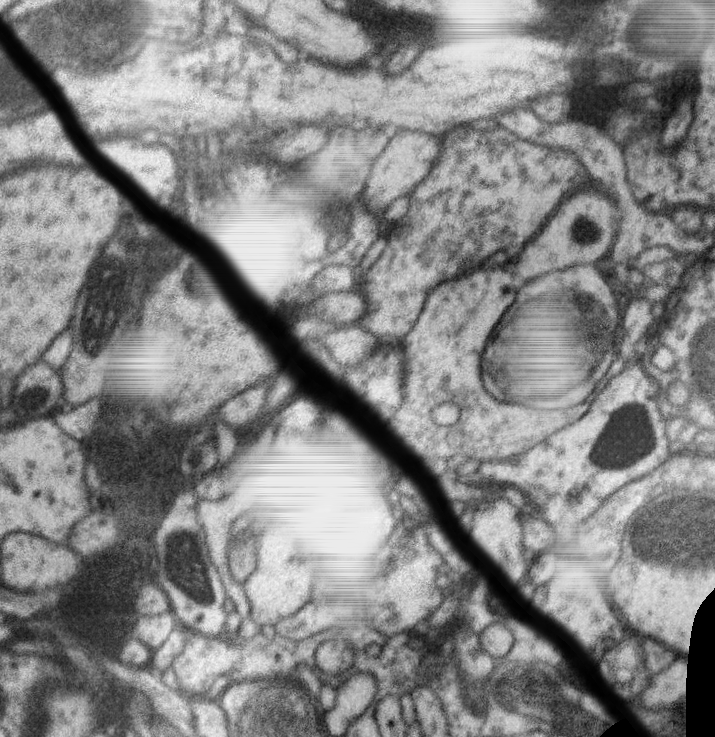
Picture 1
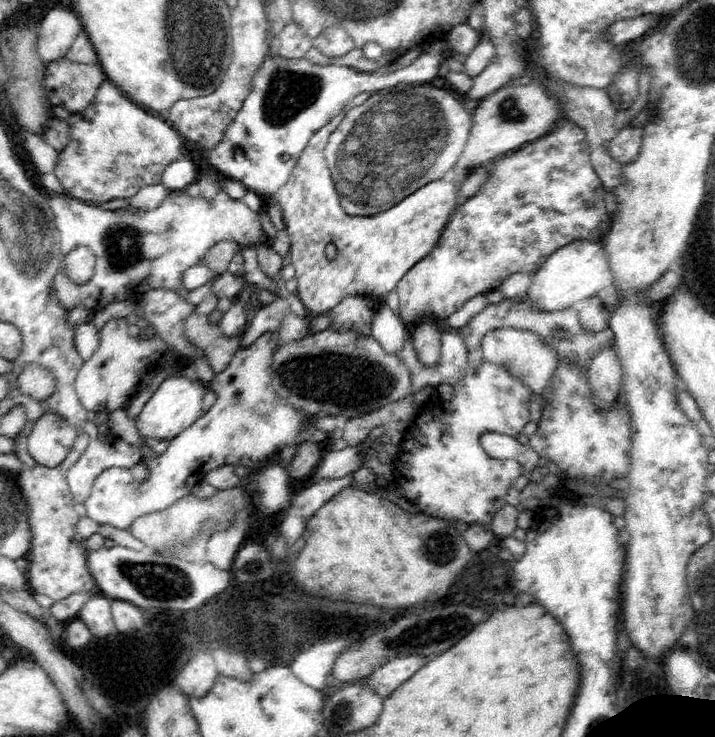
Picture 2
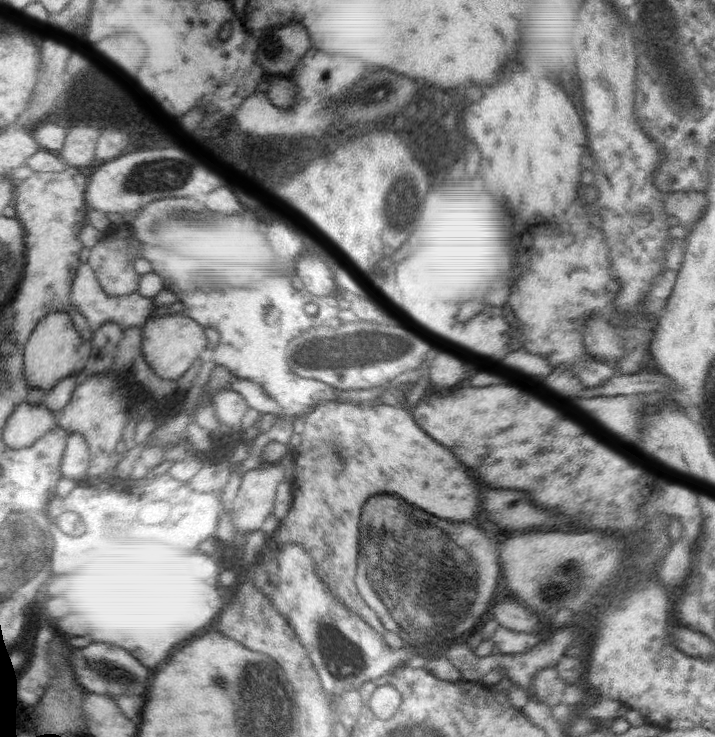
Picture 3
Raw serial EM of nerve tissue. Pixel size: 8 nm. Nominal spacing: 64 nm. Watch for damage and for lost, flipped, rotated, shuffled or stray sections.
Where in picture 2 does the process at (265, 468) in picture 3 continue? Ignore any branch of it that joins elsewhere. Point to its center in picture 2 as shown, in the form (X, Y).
(134, 250)

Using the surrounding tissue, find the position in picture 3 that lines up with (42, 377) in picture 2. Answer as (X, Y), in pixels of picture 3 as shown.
(28, 433)

